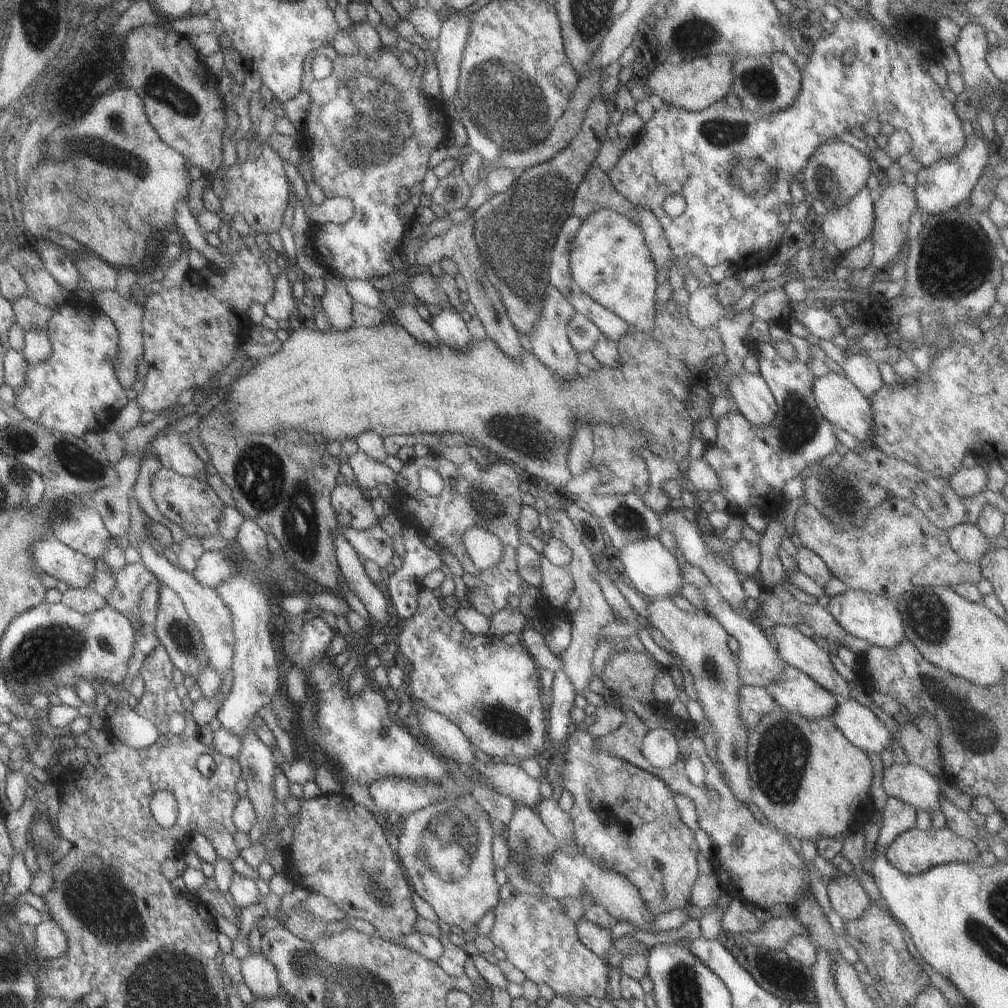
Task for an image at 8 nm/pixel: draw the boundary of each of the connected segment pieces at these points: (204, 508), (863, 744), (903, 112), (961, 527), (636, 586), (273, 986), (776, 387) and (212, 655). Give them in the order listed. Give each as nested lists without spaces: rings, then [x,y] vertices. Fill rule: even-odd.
[[[156,465],[150,476],[150,493],[157,510],[167,520],[177,524],[185,536],[199,538],[218,534],[218,524],[224,505],[206,482]]]
[[[840,698],[829,720],[853,745],[869,754],[880,756],[883,749],[890,748],[894,735],[865,705],[847,698]]]
[[[871,16],[858,17],[853,22],[848,23],[845,19],[841,18],[837,20],[837,23],[833,24],[833,32],[821,34],[817,40],[812,42],[813,49],[809,57],[807,57],[807,63],[805,68],[800,70],[801,86],[799,94],[795,97],[795,100],[786,109],[777,111],[775,114],[766,117],[757,117],[755,113],[743,108],[731,108],[725,104],[724,100],[714,102],[705,108],[698,111],[686,111],[685,109],[675,108],[675,106],[667,105],[665,103],[659,104],[659,108],[654,111],[651,119],[644,122],[642,131],[635,140],[635,144],[628,149],[621,151],[621,154],[617,160],[617,163],[606,173],[607,178],[610,180],[612,187],[621,195],[631,202],[632,205],[641,205],[647,207],[657,219],[657,222],[662,226],[664,237],[666,238],[670,253],[673,258],[679,257],[695,257],[699,259],[707,268],[721,264],[722,262],[730,262],[733,264],[747,264],[749,260],[751,262],[761,262],[761,260],[767,260],[767,258],[757,258],[761,254],[769,254],[779,241],[782,239],[786,226],[790,221],[790,210],[792,208],[791,196],[789,195],[788,182],[791,178],[795,178],[795,174],[807,164],[808,158],[811,153],[821,143],[827,141],[833,141],[835,136],[842,134],[845,130],[852,126],[861,126],[868,120],[878,120],[881,122],[887,122],[895,129],[903,129],[908,132],[908,135],[912,140],[912,147],[908,150],[908,153],[921,164],[923,167],[927,167],[933,164],[935,161],[942,159],[943,157],[950,157],[956,155],[957,152],[963,148],[965,136],[961,131],[961,123],[954,113],[952,104],[947,102],[942,95],[941,89],[933,82],[927,71],[922,68],[922,64],[928,59],[937,57],[939,54],[938,49],[931,48],[931,40],[934,38],[929,36],[929,44],[925,42],[918,42],[915,34],[912,32],[899,32],[897,37],[888,35],[878,22],[875,22]],[[668,194],[679,194],[685,202],[685,210],[681,212],[678,217],[668,217],[661,207],[661,202]]]
[[[959,523],[946,530],[946,539],[951,550],[964,561],[980,559],[988,547],[986,536],[973,523]]]
[[[658,536],[626,544],[618,549],[617,556],[623,566],[620,577],[645,600],[657,597],[672,598],[679,595],[683,584],[678,566],[679,557],[672,556],[663,548],[658,541]]]
[[[260,952],[243,953],[240,960],[242,982],[254,997],[270,999],[277,997],[278,978],[273,965]]]
[[[785,316],[766,323],[769,339],[757,340],[753,346],[757,350],[754,356],[758,375],[766,382],[775,401],[774,419],[768,425],[755,426],[743,419],[739,412],[729,410],[717,420],[715,440],[701,454],[701,458],[719,477],[718,490],[727,500],[730,510],[737,506],[745,511],[746,508],[759,505],[773,490],[779,494],[787,480],[801,474],[813,463],[834,458],[836,448],[840,446],[831,423],[820,414],[811,392],[815,378],[807,367],[809,358],[813,358],[809,353],[811,344],[789,333]],[[770,339],[790,342],[798,359],[787,362],[779,357],[769,344]]]
[[[147,541],[139,544],[137,550],[140,554],[142,565],[153,573],[155,579],[158,579],[161,584],[168,586],[179,597],[185,612],[199,631],[209,668],[222,677],[230,668],[234,651],[234,636],[230,623],[231,615],[229,609],[215,594],[214,587],[200,585],[190,572],[183,571],[177,566],[172,566],[163,555],[159,556],[159,554],[156,554]]]

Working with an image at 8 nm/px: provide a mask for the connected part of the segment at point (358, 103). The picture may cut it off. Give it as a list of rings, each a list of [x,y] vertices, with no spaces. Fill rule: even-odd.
[[[400,36],[396,40],[396,50],[397,52],[409,52],[415,58],[415,67],[407,68],[401,65],[401,61],[398,58],[397,52],[389,52],[386,48],[381,48],[378,55],[373,59],[365,58],[363,55],[345,55],[339,56],[337,53],[333,52],[329,47],[319,47],[314,51],[309,51],[302,62],[302,78],[300,80],[300,90],[304,90],[309,99],[307,110],[305,111],[305,118],[303,118],[302,130],[305,132],[305,138],[309,140],[309,165],[312,169],[312,181],[319,186],[321,192],[323,193],[323,198],[331,198],[335,196],[340,196],[343,198],[349,198],[352,202],[353,214],[344,224],[334,224],[330,222],[325,222],[323,224],[318,224],[315,228],[315,236],[313,236],[313,242],[315,242],[315,248],[313,248],[313,261],[316,264],[320,264],[326,272],[335,272],[342,279],[368,279],[370,280],[373,276],[390,275],[394,272],[393,265],[391,264],[391,257],[393,253],[399,250],[401,244],[401,235],[407,229],[407,226],[413,221],[414,210],[418,205],[419,196],[421,196],[420,184],[423,175],[429,169],[427,166],[427,158],[433,150],[443,146],[442,140],[447,134],[449,127],[445,122],[441,112],[437,112],[433,108],[433,104],[429,104],[426,100],[426,96],[421,91],[420,76],[424,66],[424,57],[422,49],[416,44],[410,44],[407,40],[402,39]],[[315,56],[325,56],[332,62],[331,72],[329,76],[323,78],[322,80],[316,80],[310,71],[311,60]],[[399,190],[405,190],[407,192],[407,200],[399,200],[397,197],[397,192]]]

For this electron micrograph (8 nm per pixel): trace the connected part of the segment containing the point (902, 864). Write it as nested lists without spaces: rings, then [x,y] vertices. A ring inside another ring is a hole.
[[[914,826],[905,832],[898,834],[885,848],[882,854],[887,862],[899,872],[906,875],[924,873],[928,868],[938,864],[958,862],[974,863],[978,860],[979,851],[973,841],[965,840],[959,835],[953,834],[949,829],[928,829],[919,830]]]

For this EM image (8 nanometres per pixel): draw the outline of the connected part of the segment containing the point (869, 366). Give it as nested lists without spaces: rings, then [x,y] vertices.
[[[862,353],[847,354],[840,367],[843,376],[867,399],[882,385],[882,365],[863,356]]]

